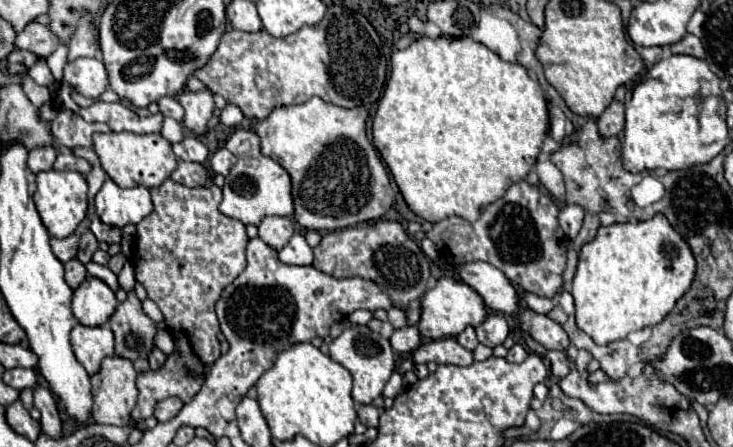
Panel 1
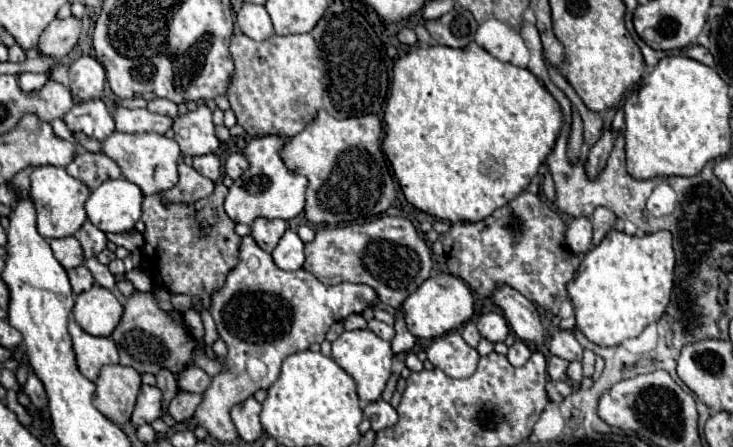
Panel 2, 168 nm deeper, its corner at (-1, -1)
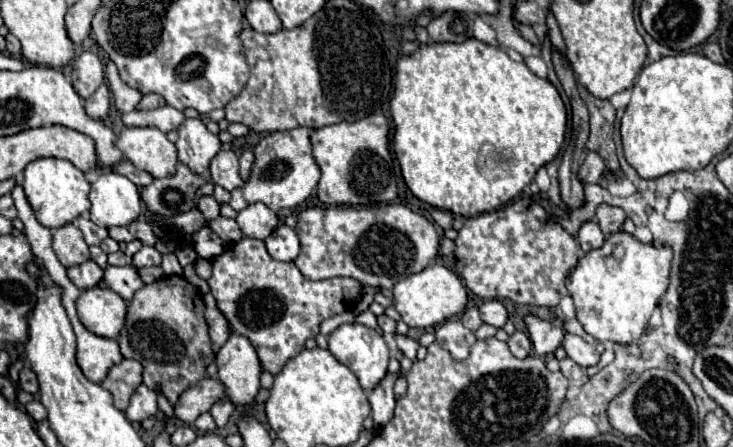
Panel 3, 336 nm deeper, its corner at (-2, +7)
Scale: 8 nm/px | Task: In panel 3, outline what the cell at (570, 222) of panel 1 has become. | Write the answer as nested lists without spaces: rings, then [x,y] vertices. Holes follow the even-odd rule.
[[[586,222],[580,226],[580,230],[576,234],[576,242],[582,246],[584,252],[590,252],[590,250],[602,246],[604,234],[596,222]]]

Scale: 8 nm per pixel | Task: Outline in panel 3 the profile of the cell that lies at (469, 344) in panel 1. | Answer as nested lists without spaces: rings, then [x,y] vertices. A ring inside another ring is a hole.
[[[468,308],[468,310],[462,314],[462,324],[464,324],[468,330],[476,332],[476,330],[480,328],[480,324],[482,324],[480,314],[478,314],[478,308]]]

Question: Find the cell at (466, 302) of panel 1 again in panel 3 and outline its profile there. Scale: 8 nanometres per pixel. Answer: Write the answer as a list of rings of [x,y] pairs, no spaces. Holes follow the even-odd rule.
[[[434,264],[424,268],[418,274],[408,276],[406,280],[398,282],[394,286],[394,300],[396,300],[396,310],[400,312],[402,320],[410,326],[410,328],[434,328],[454,316],[460,316],[468,304],[468,292],[466,286],[462,284],[462,280],[448,270],[442,264]]]

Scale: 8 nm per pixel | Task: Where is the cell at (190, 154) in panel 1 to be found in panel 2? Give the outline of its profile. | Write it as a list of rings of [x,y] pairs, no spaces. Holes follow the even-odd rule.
[[[207,154],[207,156],[197,156],[191,160],[191,166],[203,174],[205,178],[217,182],[221,176],[221,160],[215,154]]]

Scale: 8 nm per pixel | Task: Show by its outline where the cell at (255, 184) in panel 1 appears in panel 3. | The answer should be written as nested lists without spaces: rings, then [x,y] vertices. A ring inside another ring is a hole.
[[[294,128],[284,132],[270,132],[264,136],[256,148],[254,148],[254,166],[250,172],[250,178],[244,182],[244,186],[232,190],[230,206],[238,212],[254,202],[262,202],[274,212],[280,212],[284,208],[296,208],[300,206],[316,188],[320,180],[318,164],[312,158],[312,146],[310,146],[310,128]]]

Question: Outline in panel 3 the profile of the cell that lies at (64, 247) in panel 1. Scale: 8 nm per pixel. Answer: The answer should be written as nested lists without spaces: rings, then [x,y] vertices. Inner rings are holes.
[[[74,224],[56,228],[52,236],[52,246],[62,266],[68,266],[68,268],[82,264],[84,260],[90,258],[88,244],[84,244],[84,238],[80,236],[80,230]]]

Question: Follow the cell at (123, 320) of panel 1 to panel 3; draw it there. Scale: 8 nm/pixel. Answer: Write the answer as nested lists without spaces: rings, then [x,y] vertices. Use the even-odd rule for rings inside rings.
[[[168,276],[146,284],[128,304],[118,346],[124,358],[132,358],[144,366],[144,384],[150,388],[162,384],[168,402],[174,404],[188,386],[206,376],[208,364],[214,362],[202,294],[182,276]]]

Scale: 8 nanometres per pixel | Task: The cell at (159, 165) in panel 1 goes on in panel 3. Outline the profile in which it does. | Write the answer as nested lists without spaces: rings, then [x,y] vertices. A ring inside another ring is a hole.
[[[124,128],[116,138],[116,148],[152,178],[168,178],[176,172],[176,146],[158,128]]]

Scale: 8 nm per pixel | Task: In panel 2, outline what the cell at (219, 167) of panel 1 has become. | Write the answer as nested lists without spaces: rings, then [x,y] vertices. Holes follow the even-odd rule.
[[[231,154],[229,158],[227,158],[227,162],[225,162],[225,172],[227,172],[227,176],[229,178],[233,178],[233,180],[237,180],[245,170],[249,168],[249,162],[245,160],[245,156],[243,154]]]

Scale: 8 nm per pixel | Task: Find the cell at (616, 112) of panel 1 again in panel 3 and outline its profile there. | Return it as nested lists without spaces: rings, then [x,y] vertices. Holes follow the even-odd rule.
[[[586,152],[584,162],[580,166],[580,180],[590,182],[590,184],[598,184],[604,170],[606,170],[606,164],[600,158],[600,154],[598,152]]]

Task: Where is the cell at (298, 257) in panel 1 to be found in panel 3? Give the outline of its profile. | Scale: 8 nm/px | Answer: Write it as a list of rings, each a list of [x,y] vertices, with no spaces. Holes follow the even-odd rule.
[[[280,224],[266,240],[264,240],[266,248],[268,248],[268,254],[274,258],[274,260],[280,260],[280,262],[294,262],[300,254],[300,240],[298,240],[298,234],[288,228],[286,224]]]

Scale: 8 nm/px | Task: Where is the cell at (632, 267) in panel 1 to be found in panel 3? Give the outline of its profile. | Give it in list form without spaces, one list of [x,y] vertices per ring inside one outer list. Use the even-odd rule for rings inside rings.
[[[624,230],[614,232],[610,238],[604,240],[604,244],[600,248],[592,250],[584,258],[580,258],[576,268],[570,272],[570,282],[566,284],[566,288],[574,300],[578,322],[598,342],[610,340],[610,342],[618,342],[618,344],[630,344],[630,342],[638,340],[642,336],[642,332],[648,328],[648,320],[650,320],[654,308],[658,306],[658,300],[668,290],[670,264],[672,264],[670,246],[644,244]]]

